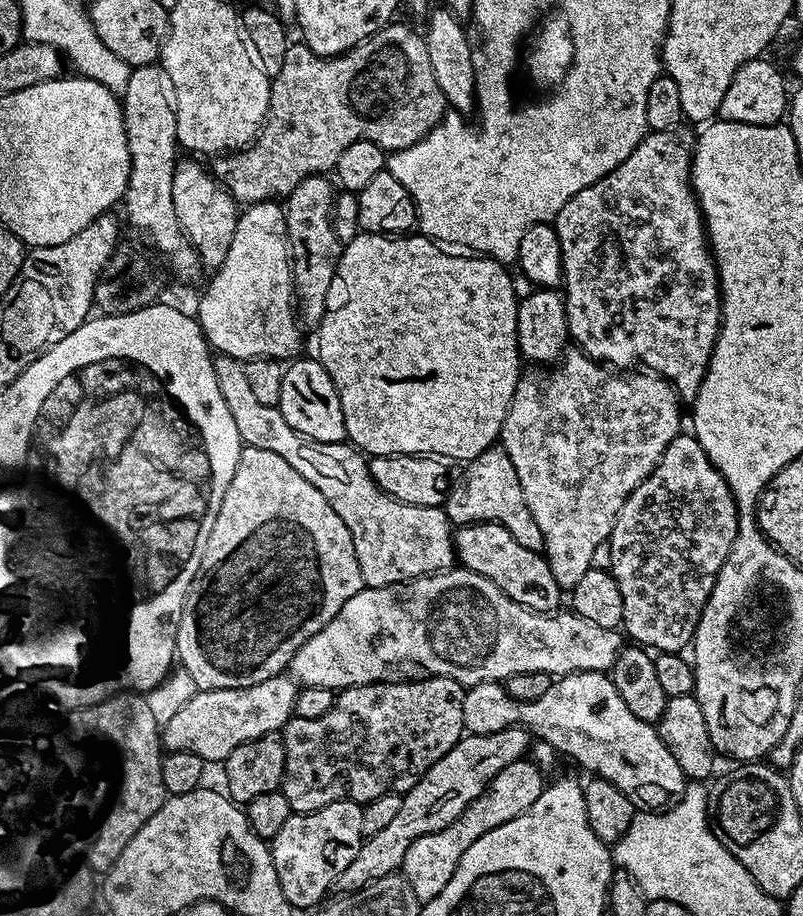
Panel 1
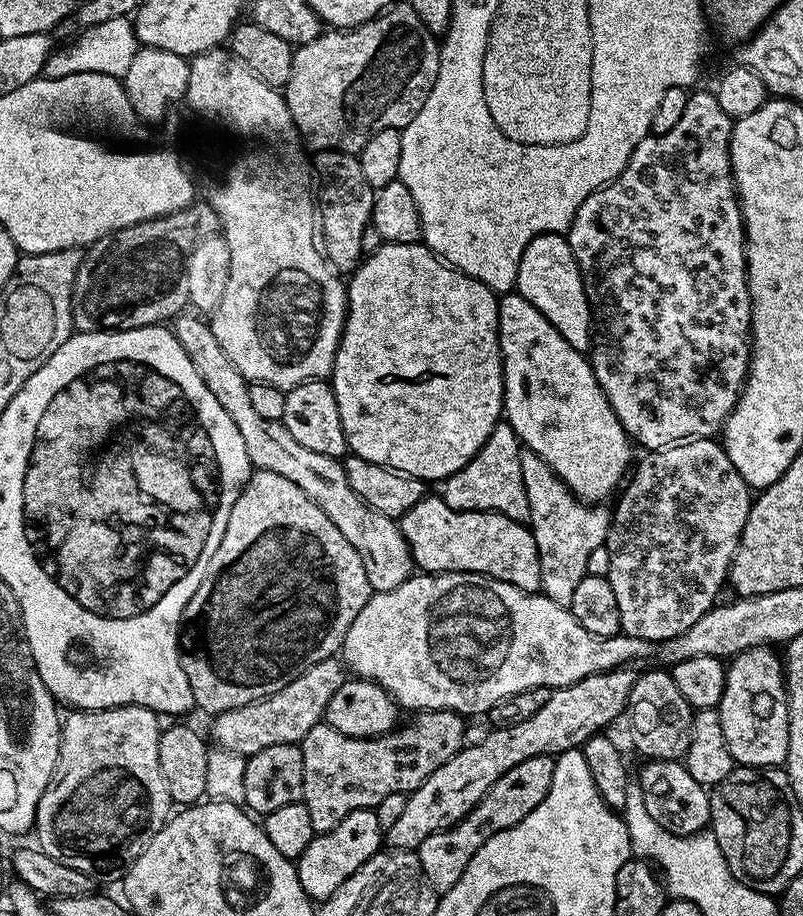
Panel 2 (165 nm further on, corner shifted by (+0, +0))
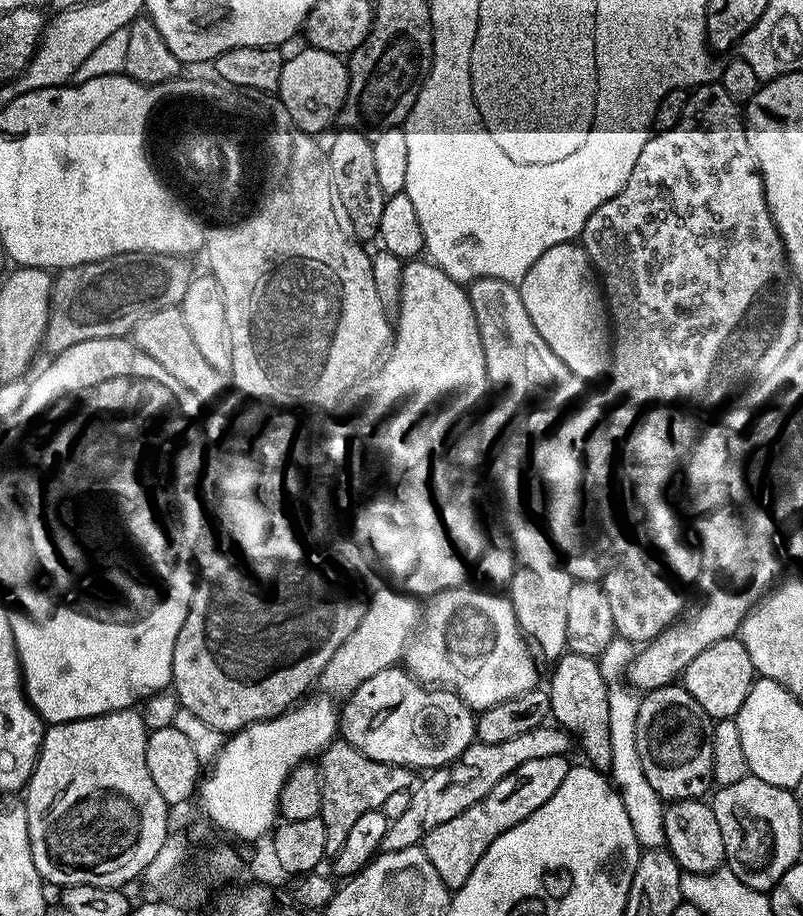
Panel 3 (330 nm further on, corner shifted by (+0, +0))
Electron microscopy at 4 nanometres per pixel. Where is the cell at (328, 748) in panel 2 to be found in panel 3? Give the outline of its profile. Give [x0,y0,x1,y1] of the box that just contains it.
[318,738,418,858]

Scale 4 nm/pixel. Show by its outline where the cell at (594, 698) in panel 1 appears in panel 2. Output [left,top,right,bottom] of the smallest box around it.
[638,760,710,836]

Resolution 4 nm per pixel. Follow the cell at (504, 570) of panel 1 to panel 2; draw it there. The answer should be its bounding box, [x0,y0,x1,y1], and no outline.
[400,495,542,593]

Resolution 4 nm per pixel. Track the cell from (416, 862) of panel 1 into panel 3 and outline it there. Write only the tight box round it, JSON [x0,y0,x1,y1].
[422,756,569,890]

